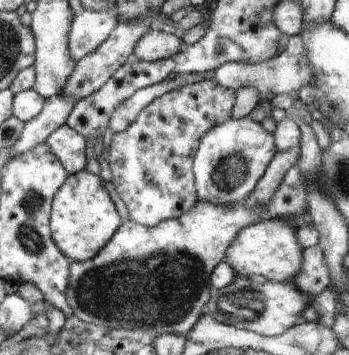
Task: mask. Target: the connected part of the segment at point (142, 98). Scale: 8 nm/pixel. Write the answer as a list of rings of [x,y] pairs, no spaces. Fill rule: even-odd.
[[[184,73],[178,75],[176,78],[168,78],[151,87],[137,90],[129,99],[126,99],[126,102],[123,102],[113,111],[110,115],[109,127],[115,133],[121,133],[137,120],[140,111],[153,100],[156,100],[156,98],[162,96],[164,93],[200,82],[202,79],[204,79],[204,74],[202,73]]]

